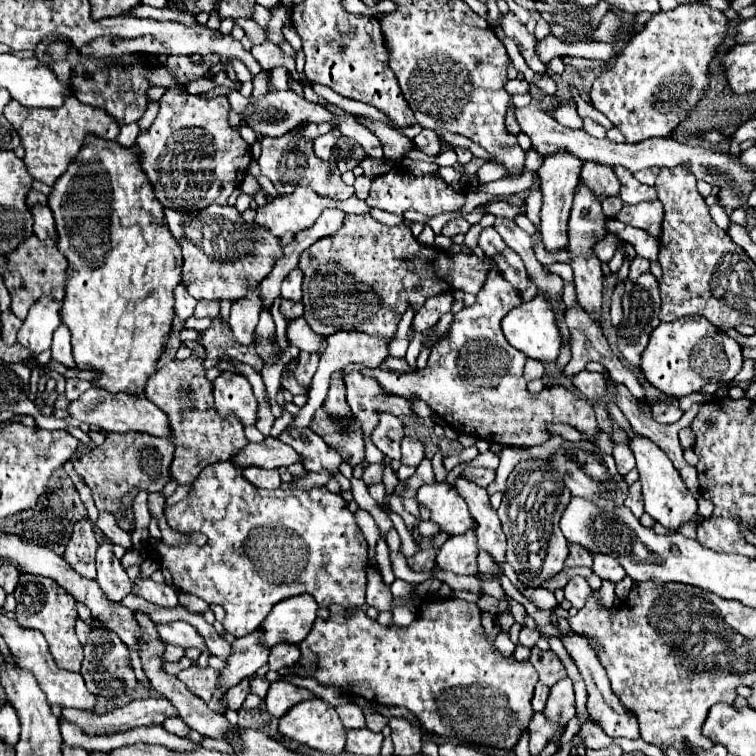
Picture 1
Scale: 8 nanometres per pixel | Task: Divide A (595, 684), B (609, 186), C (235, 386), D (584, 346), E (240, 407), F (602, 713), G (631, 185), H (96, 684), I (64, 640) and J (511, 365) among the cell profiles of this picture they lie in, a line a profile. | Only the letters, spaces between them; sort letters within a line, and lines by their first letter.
A F
B
C E
D
G
H
I
J

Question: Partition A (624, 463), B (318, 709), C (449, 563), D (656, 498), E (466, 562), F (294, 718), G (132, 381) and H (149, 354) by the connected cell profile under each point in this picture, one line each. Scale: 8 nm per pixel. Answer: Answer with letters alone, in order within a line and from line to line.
A
B F
C E
D
G H

